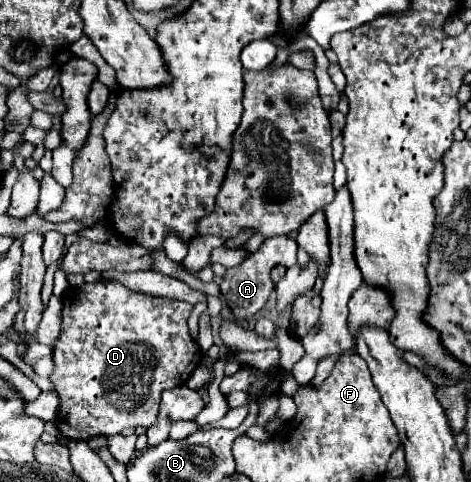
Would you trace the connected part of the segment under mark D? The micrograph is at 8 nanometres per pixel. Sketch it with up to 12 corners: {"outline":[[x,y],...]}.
{"outline":[[68,287],[50,377],[68,439],[150,427],[202,351],[192,305]]}

